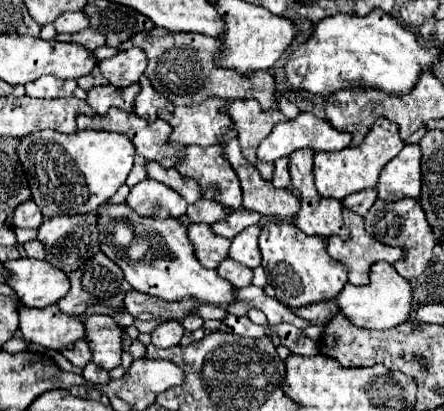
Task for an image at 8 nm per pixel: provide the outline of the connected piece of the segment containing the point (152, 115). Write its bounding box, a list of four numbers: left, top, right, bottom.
[134,76,174,122]

